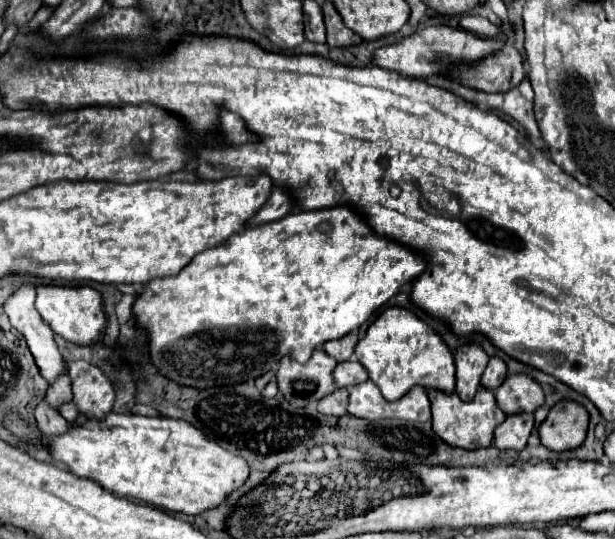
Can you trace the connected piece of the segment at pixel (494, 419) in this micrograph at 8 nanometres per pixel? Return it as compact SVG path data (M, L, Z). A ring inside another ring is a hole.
M479 388L477 396L465 404L457 398L457 394L445 394L439 390L429 390L431 400L431 412L433 412L433 432L445 440L445 444L453 444L465 450L477 450L477 448L489 448L493 444L493 432L495 428L505 420L505 412L497 406L495 396L487 388Z

